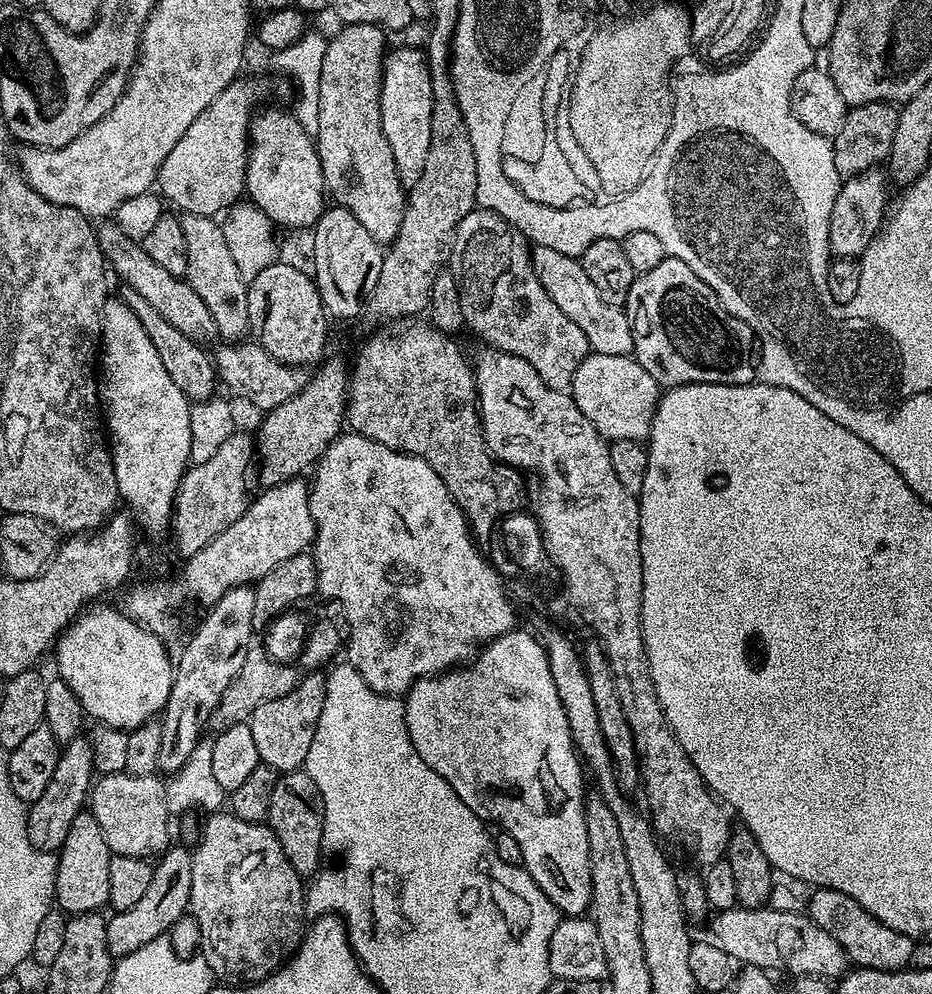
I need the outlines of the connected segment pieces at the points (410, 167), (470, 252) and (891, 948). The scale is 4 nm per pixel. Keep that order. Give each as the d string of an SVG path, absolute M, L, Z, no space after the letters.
M396 48L387 53L384 57L384 77L380 87L380 113L382 114L382 134L386 134L386 142L390 142L390 151L394 154L394 166L398 166L398 178L406 190L412 189L422 178L422 169L426 167L426 150L430 150L430 114L432 113L432 79L428 69L428 57L423 51L416 48Z
M482 207L473 208L456 228L456 237L452 243L450 271L456 280L458 294L462 298L462 314L464 323L476 336L481 336L487 347L497 352L509 352L534 366L538 378L546 382L546 386L568 390L572 387L572 379L582 366L582 362L590 355L586 342L586 334L575 322L570 322L550 294L538 282L538 274L532 265L530 242L510 222L506 222L498 214Z
M816 888L813 893L808 900L807 917L837 940L853 965L898 972L913 963L914 941L909 936L878 922L866 909L858 906L854 898L838 890Z

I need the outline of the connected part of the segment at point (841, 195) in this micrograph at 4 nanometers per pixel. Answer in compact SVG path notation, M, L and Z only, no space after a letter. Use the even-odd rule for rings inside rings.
M873 170L863 172L857 176L849 176L843 181L844 184L836 192L836 197L831 197L828 215L826 217L826 235L828 238L827 251L836 258L860 258L863 257L867 248L873 247L876 235L880 232L880 223L884 220L884 211L889 211L890 200L888 204L888 184L890 180L883 171Z

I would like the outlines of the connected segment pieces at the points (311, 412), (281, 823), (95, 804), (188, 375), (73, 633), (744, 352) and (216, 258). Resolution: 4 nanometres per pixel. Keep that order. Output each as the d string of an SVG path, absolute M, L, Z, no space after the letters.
M325 359L319 365L317 376L312 375L305 381L304 388L290 402L282 402L274 410L263 413L264 421L260 424L260 433L254 436L254 452L258 457L258 468L260 464L260 480L264 488L273 488L276 484L281 484L287 480L295 480L301 474L313 467L316 461L323 456L324 452L336 437L341 435L346 424L346 405L348 403L348 385L350 383L350 368L347 363L340 360Z
M297 770L277 775L276 785L270 794L270 806L266 823L278 838L290 866L301 878L311 878L320 869L320 843L324 829L324 807L318 794L318 786L308 777L307 772Z
M126 771L100 776L90 789L90 811L98 818L106 846L118 856L156 858L173 843L174 828L168 825L165 781L159 775L132 776Z
M125 287L123 291L124 304L130 306L130 310L138 314L138 322L146 326L146 334L150 334L150 342L154 342L154 350L158 350L158 358L162 358L162 366L166 366L166 374L170 374L174 386L178 386L178 390L182 390L189 401L213 399L217 395L216 388L218 389L218 377L213 357L209 353L207 356L200 349L203 347L197 341L186 338L186 334L178 330L178 326L170 326L170 322L166 322L166 318L162 318L162 314L158 314L158 310L154 310L154 306L150 306L150 302L142 298L142 294L138 294L129 287Z
M98 604L83 611L57 639L56 668L59 679L64 680L78 698L93 721L115 728L131 730L159 717L170 698L174 664L164 646L165 641L129 618L121 609Z
M669 256L654 270L639 273L630 286L626 311L634 334L632 356L665 389L683 384L751 384L757 379L752 328L729 314L718 294L686 262Z
M185 213L180 219L185 235L187 274L185 280L214 318L217 335L227 343L241 343L251 333L249 326L249 298L247 279L238 270L231 257L223 227L209 216L194 216Z

